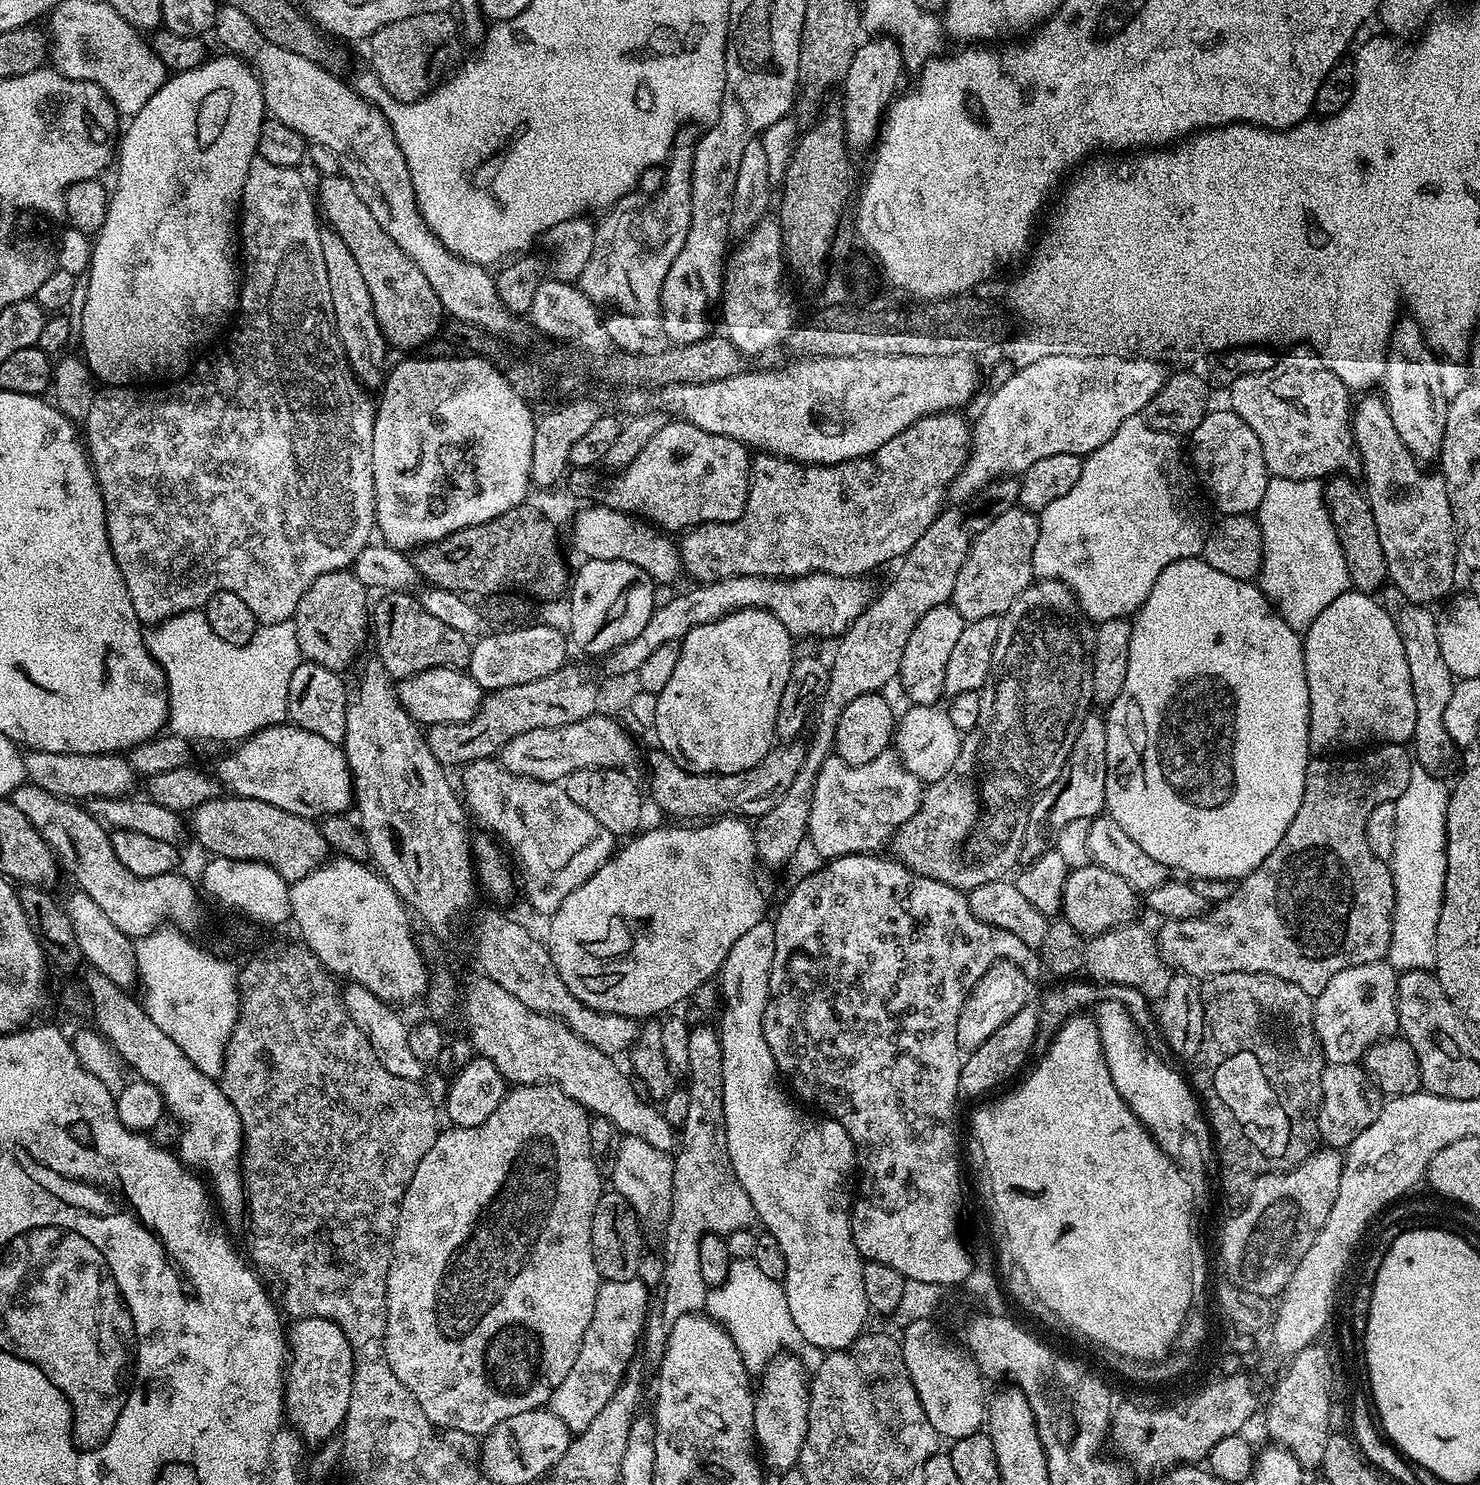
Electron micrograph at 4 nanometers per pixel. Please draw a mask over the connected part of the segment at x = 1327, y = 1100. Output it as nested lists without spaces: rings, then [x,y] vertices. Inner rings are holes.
[[[1325,1063],[1322,1070],[1322,1098],[1320,1099],[1320,1109],[1316,1112],[1316,1125],[1320,1131],[1319,1139],[1324,1140],[1329,1149],[1344,1150],[1347,1149],[1350,1142],[1354,1142],[1354,1138],[1358,1138],[1358,1134],[1362,1134],[1362,1130],[1366,1130],[1366,1126],[1370,1126],[1370,1122],[1374,1122],[1374,1118],[1378,1118],[1380,1113],[1380,1105],[1382,1103],[1382,1093],[1376,1087],[1371,1076],[1364,1071],[1359,1063],[1355,1064],[1329,1064]]]

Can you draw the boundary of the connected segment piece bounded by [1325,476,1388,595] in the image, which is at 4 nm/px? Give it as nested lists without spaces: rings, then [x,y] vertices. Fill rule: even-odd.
[[[1346,476],[1333,477],[1325,485],[1325,504],[1342,546],[1349,583],[1355,591],[1373,595],[1383,583],[1387,583],[1388,567],[1367,495],[1355,484],[1357,483],[1353,479]]]

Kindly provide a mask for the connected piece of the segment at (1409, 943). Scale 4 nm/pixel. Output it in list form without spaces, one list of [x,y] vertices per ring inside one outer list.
[[[1443,779],[1436,784],[1424,784],[1424,792],[1408,792],[1408,800],[1399,798],[1396,805],[1394,850],[1390,867],[1394,880],[1396,905],[1392,911],[1392,941],[1387,963],[1397,973],[1410,970],[1427,972],[1436,966],[1436,931],[1438,914],[1442,910],[1446,882],[1446,810],[1450,792],[1440,792]]]

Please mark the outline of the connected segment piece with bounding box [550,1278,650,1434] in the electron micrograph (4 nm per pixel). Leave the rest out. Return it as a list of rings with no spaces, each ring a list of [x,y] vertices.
[[[640,1278],[626,1282],[605,1280],[600,1285],[594,1318],[580,1344],[580,1354],[570,1374],[566,1374],[564,1381],[552,1393],[550,1401],[550,1411],[562,1418],[573,1434],[585,1432],[592,1425],[606,1402],[614,1398],[628,1375],[628,1369],[633,1367],[635,1360],[632,1359],[636,1352],[638,1356],[650,1313],[650,1295],[642,1281]]]

